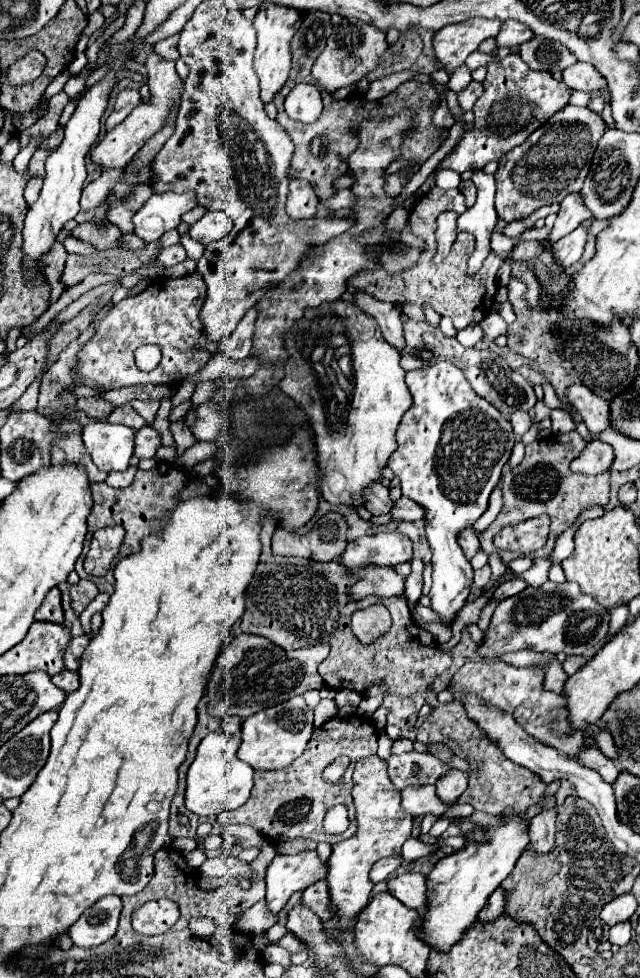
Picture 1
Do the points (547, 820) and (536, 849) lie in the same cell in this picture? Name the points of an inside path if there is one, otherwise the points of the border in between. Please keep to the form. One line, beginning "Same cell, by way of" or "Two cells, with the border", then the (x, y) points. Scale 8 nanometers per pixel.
Same cell, by way of (550, 826), (548, 845)

